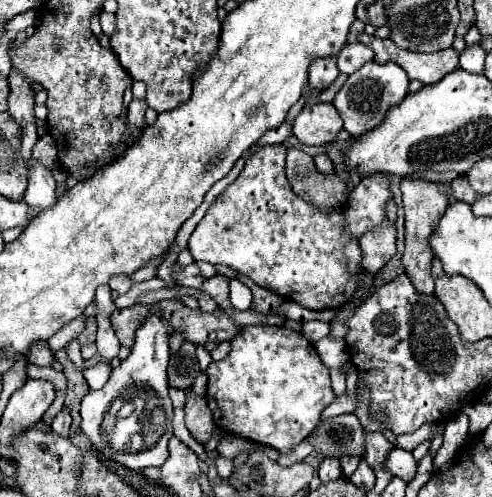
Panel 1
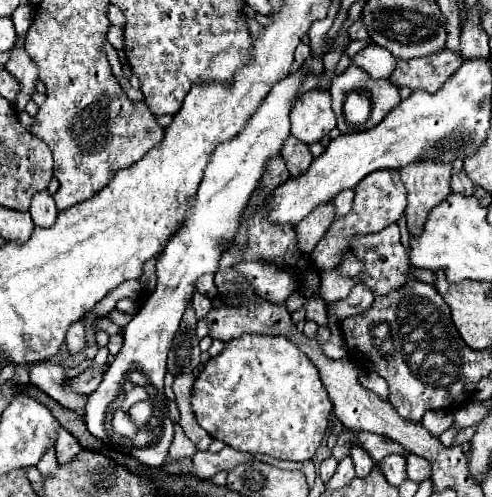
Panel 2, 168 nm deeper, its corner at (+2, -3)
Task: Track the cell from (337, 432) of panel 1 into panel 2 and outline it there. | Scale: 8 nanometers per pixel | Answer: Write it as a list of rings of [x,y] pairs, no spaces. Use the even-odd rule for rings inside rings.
[[[350,430],[350,444],[354,444],[354,442],[362,444],[362,448],[366,448],[370,452],[374,462],[380,462],[380,460],[384,460],[390,454],[400,454],[400,456],[408,456],[410,454],[404,446],[400,446],[394,440],[390,440],[386,436],[380,436],[380,434]]]

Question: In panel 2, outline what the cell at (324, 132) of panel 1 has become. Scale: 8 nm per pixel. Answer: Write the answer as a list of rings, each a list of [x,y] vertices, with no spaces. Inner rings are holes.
[[[308,90],[300,94],[296,100],[290,120],[292,120],[292,136],[296,136],[304,144],[320,142],[330,130],[336,126],[336,118],[332,112],[332,100],[328,90]]]

